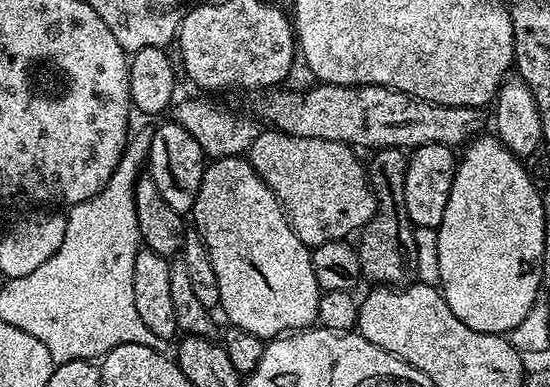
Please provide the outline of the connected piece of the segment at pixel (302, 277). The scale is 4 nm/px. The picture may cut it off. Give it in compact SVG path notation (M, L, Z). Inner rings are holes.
M245 155L220 156L207 163L192 219L193 227L206 243L212 258L212 270L216 270L220 282L221 311L226 311L233 327L263 338L277 338L295 330L305 330L317 321L320 289L312 270L311 249L296 238L276 194L272 194L260 174L256 174Z

